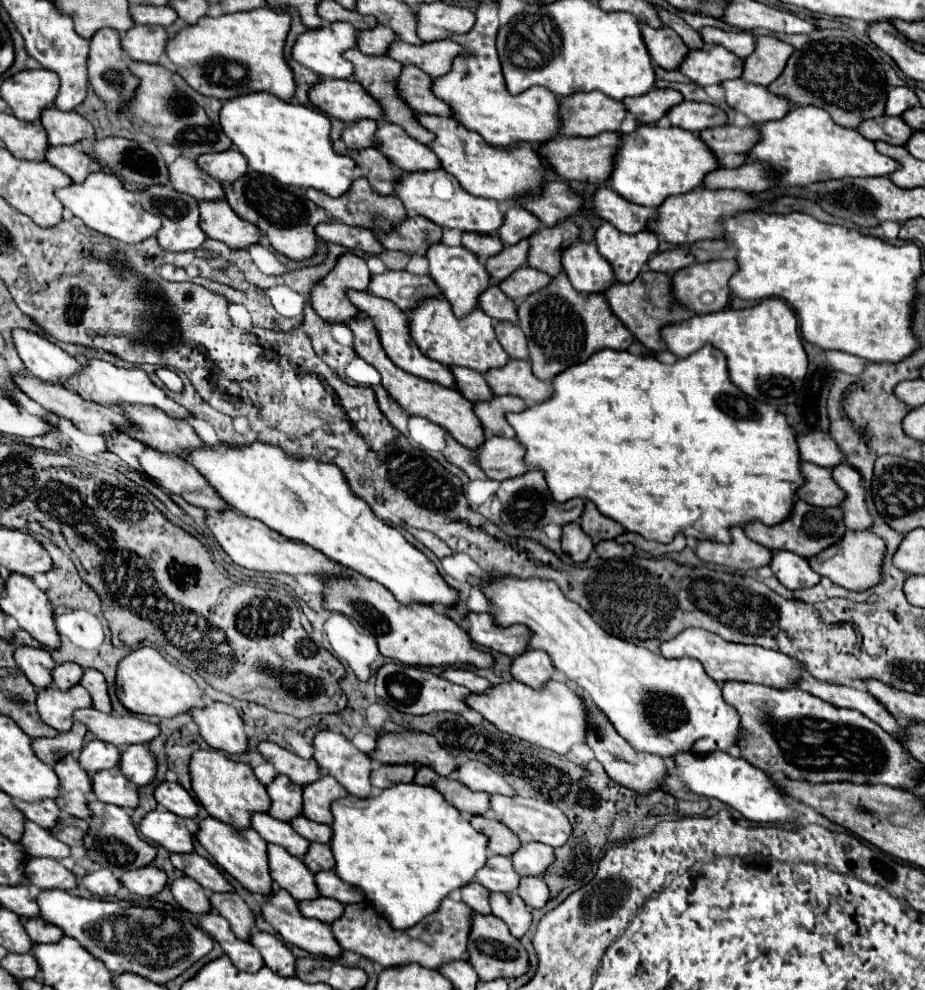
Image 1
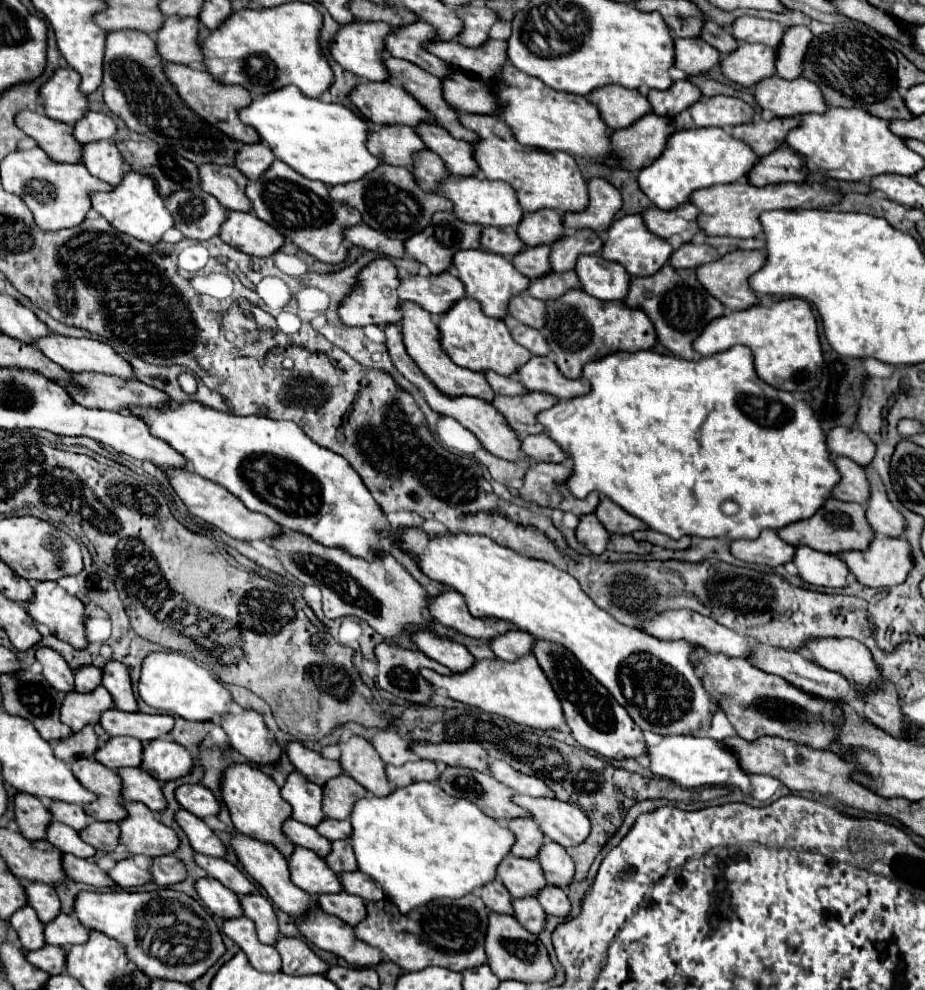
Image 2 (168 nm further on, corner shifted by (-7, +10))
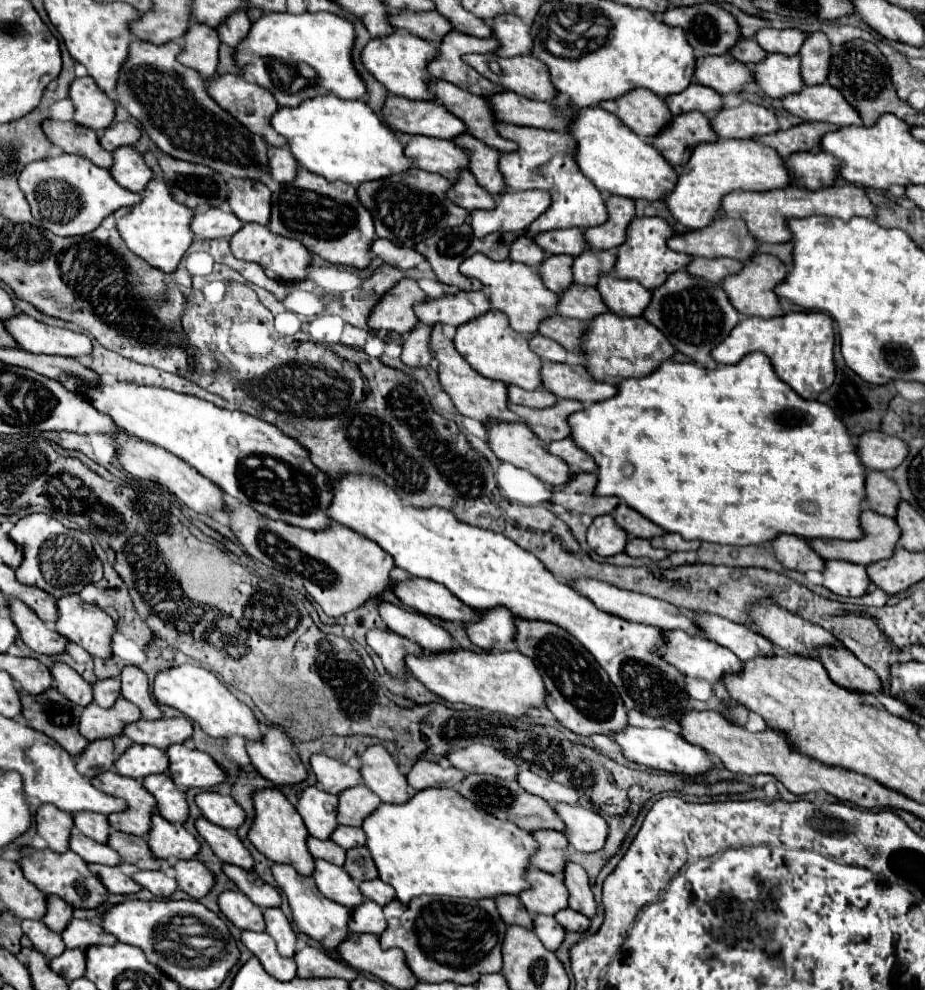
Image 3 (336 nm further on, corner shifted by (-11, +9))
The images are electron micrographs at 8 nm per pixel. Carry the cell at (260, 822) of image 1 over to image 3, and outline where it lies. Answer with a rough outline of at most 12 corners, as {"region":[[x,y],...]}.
{"region":[[307,837],[313,857],[345,863],[345,849],[331,839]]}

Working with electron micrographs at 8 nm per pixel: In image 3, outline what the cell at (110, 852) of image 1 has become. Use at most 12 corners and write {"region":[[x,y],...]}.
{"region":[[151,817],[145,837],[159,859],[191,859],[199,841],[181,825]]}

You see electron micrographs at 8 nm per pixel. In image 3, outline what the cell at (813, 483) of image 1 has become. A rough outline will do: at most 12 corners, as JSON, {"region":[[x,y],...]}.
{"region":[[867,471],[865,505],[895,517],[899,487],[883,471]]}

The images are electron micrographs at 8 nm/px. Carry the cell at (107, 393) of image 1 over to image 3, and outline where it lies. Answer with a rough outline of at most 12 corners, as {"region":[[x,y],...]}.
{"region":[[25,313],[5,321],[31,353],[87,361],[83,333],[49,327]]}

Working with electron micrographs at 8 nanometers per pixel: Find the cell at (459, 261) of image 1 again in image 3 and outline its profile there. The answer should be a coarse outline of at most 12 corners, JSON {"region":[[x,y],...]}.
{"region":[[481,253],[461,273],[483,283],[491,307],[517,333],[555,315],[557,295],[539,273]]}

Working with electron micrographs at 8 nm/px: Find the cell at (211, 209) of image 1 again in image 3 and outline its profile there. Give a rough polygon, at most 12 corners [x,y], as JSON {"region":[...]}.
{"region":[[257,223],[231,237],[237,259],[275,281],[305,279],[311,253]]}

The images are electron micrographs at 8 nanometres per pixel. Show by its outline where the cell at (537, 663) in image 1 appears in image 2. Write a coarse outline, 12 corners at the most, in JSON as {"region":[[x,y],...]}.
{"region":[[511,626],[491,638],[497,658],[513,662],[531,654],[531,634]]}

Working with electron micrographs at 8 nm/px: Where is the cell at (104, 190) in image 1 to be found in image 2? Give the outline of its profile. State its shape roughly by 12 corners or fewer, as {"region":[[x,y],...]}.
{"region":[[149,176],[91,196],[119,232],[157,244],[173,216]]}

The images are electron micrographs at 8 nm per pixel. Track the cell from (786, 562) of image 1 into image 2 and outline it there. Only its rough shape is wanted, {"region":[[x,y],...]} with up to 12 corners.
{"region":[[799,546],[793,562],[809,584],[845,588],[849,568],[835,554]]}

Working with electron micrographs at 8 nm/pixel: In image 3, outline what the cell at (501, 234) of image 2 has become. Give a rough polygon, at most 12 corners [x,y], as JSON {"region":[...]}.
{"region":[[517,237],[509,259],[539,265],[545,251],[531,237]]}

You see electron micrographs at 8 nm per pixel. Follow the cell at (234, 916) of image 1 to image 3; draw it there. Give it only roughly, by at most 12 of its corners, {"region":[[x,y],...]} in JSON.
{"region":[[269,907],[265,933],[283,957],[295,955],[295,933],[279,907]]}

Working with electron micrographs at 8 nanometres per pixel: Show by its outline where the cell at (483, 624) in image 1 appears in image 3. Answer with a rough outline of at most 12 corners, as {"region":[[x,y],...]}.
{"region":[[435,581],[399,583],[395,595],[443,621],[475,623],[475,611]]}

